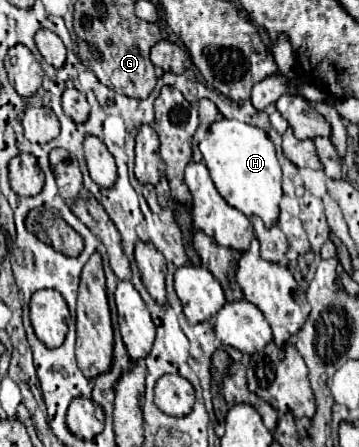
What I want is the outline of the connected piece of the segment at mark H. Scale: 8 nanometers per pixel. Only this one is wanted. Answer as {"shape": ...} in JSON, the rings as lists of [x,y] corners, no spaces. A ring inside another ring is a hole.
{"shape":[[[222,119],[212,123],[206,137],[200,141],[200,151],[216,191],[230,207],[236,207],[246,217],[260,217],[270,229],[278,221],[278,203],[282,199],[282,171],[276,151],[266,133],[258,127],[240,123],[236,119]]]}

